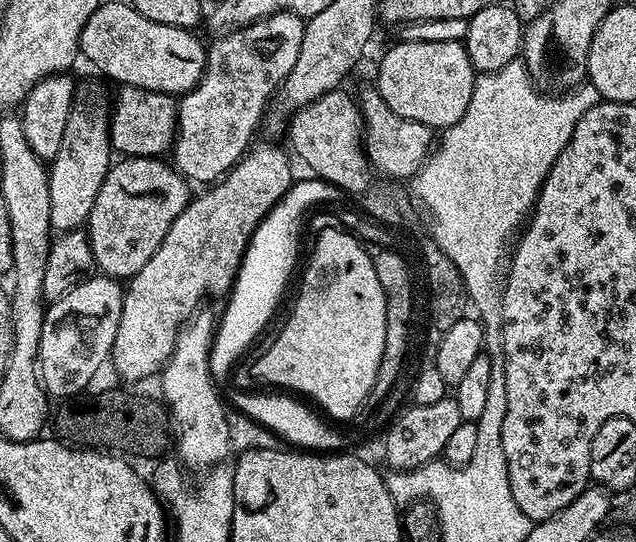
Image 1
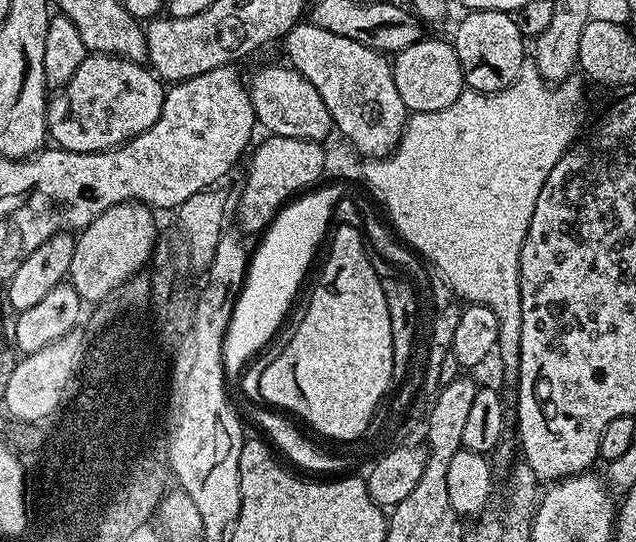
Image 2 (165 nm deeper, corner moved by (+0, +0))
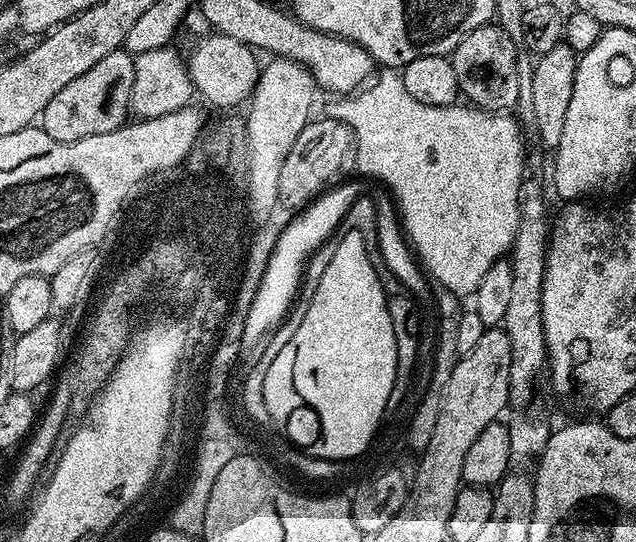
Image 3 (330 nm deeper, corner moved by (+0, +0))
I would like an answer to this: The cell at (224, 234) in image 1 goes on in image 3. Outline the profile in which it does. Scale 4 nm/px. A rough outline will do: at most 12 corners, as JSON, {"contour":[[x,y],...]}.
{"contour":[[313,119],[290,146],[283,198],[303,209],[357,171],[356,136]]}

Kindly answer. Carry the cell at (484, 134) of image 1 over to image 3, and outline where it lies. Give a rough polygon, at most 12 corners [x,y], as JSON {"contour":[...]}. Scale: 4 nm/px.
{"contour":[[399,71],[333,99],[423,271],[471,297],[518,230],[525,133]]}

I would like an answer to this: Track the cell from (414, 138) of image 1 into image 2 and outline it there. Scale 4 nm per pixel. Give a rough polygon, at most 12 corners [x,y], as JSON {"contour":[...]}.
{"contour":[[307,22],[283,37],[361,157],[391,156],[408,111],[389,57]]}

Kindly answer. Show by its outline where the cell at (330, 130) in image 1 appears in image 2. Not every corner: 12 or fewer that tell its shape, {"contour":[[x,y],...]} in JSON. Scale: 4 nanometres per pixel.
{"contour":[[272,64],[247,77],[257,125],[327,141],[334,125],[299,70]]}

